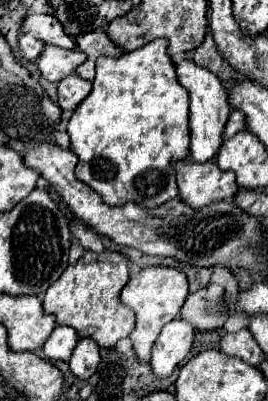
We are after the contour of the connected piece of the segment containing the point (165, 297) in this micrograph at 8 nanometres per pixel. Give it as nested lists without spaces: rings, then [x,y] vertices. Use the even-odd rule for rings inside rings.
[[[148,266],[148,268],[140,270],[138,276],[132,276],[130,284],[124,286],[120,300],[124,306],[132,308],[136,314],[136,328],[132,330],[130,340],[134,344],[138,362],[142,362],[142,364],[150,362],[150,352],[152,352],[152,346],[154,346],[162,326],[178,316],[186,296],[188,296],[186,274],[176,268],[168,268],[168,266]]]

